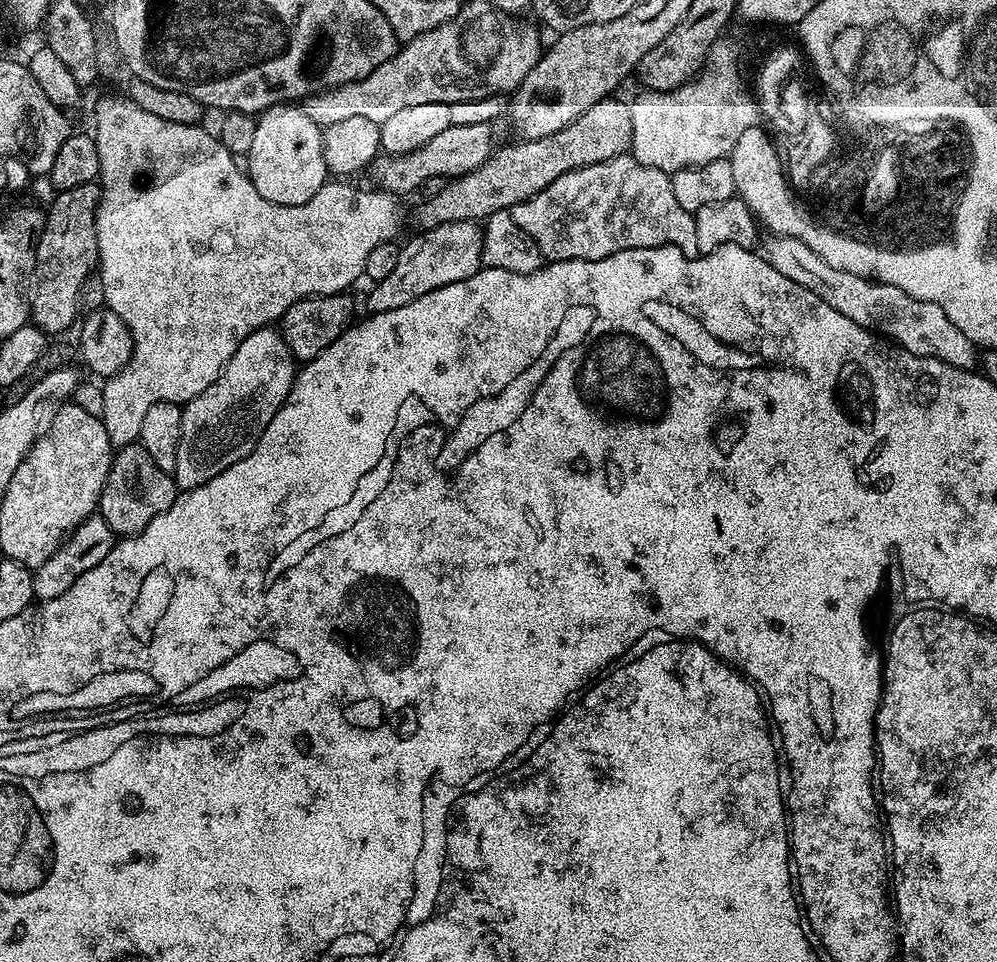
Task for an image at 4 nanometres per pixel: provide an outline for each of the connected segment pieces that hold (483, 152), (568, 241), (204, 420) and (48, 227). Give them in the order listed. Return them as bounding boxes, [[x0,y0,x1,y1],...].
[[370,122,497,198],[510,154,698,261],[171,327,297,489],[30,182,100,334]]

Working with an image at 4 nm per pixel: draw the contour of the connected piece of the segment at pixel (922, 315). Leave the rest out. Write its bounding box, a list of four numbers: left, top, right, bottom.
[762,234,977,370]

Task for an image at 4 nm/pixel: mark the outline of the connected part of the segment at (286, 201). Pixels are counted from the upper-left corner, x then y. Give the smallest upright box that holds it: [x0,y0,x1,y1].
[247,102,330,206]

